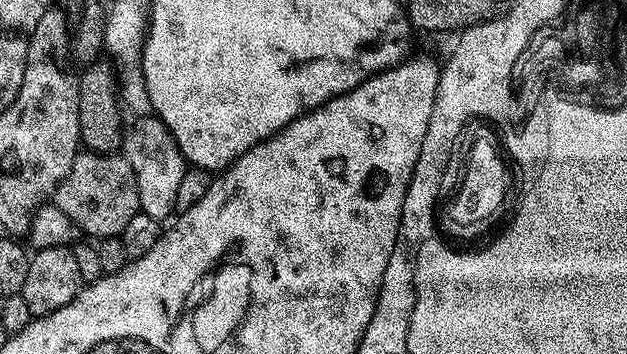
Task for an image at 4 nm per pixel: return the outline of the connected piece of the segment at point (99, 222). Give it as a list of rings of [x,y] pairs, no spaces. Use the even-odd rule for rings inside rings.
[[[98,152],[78,153],[75,164],[71,164],[71,172],[57,186],[55,204],[63,212],[67,212],[67,216],[82,235],[88,236],[93,240],[120,236],[123,228],[127,228],[127,223],[131,221],[131,216],[138,214],[141,209],[137,181],[133,175],[131,164],[117,152],[107,154]]]

